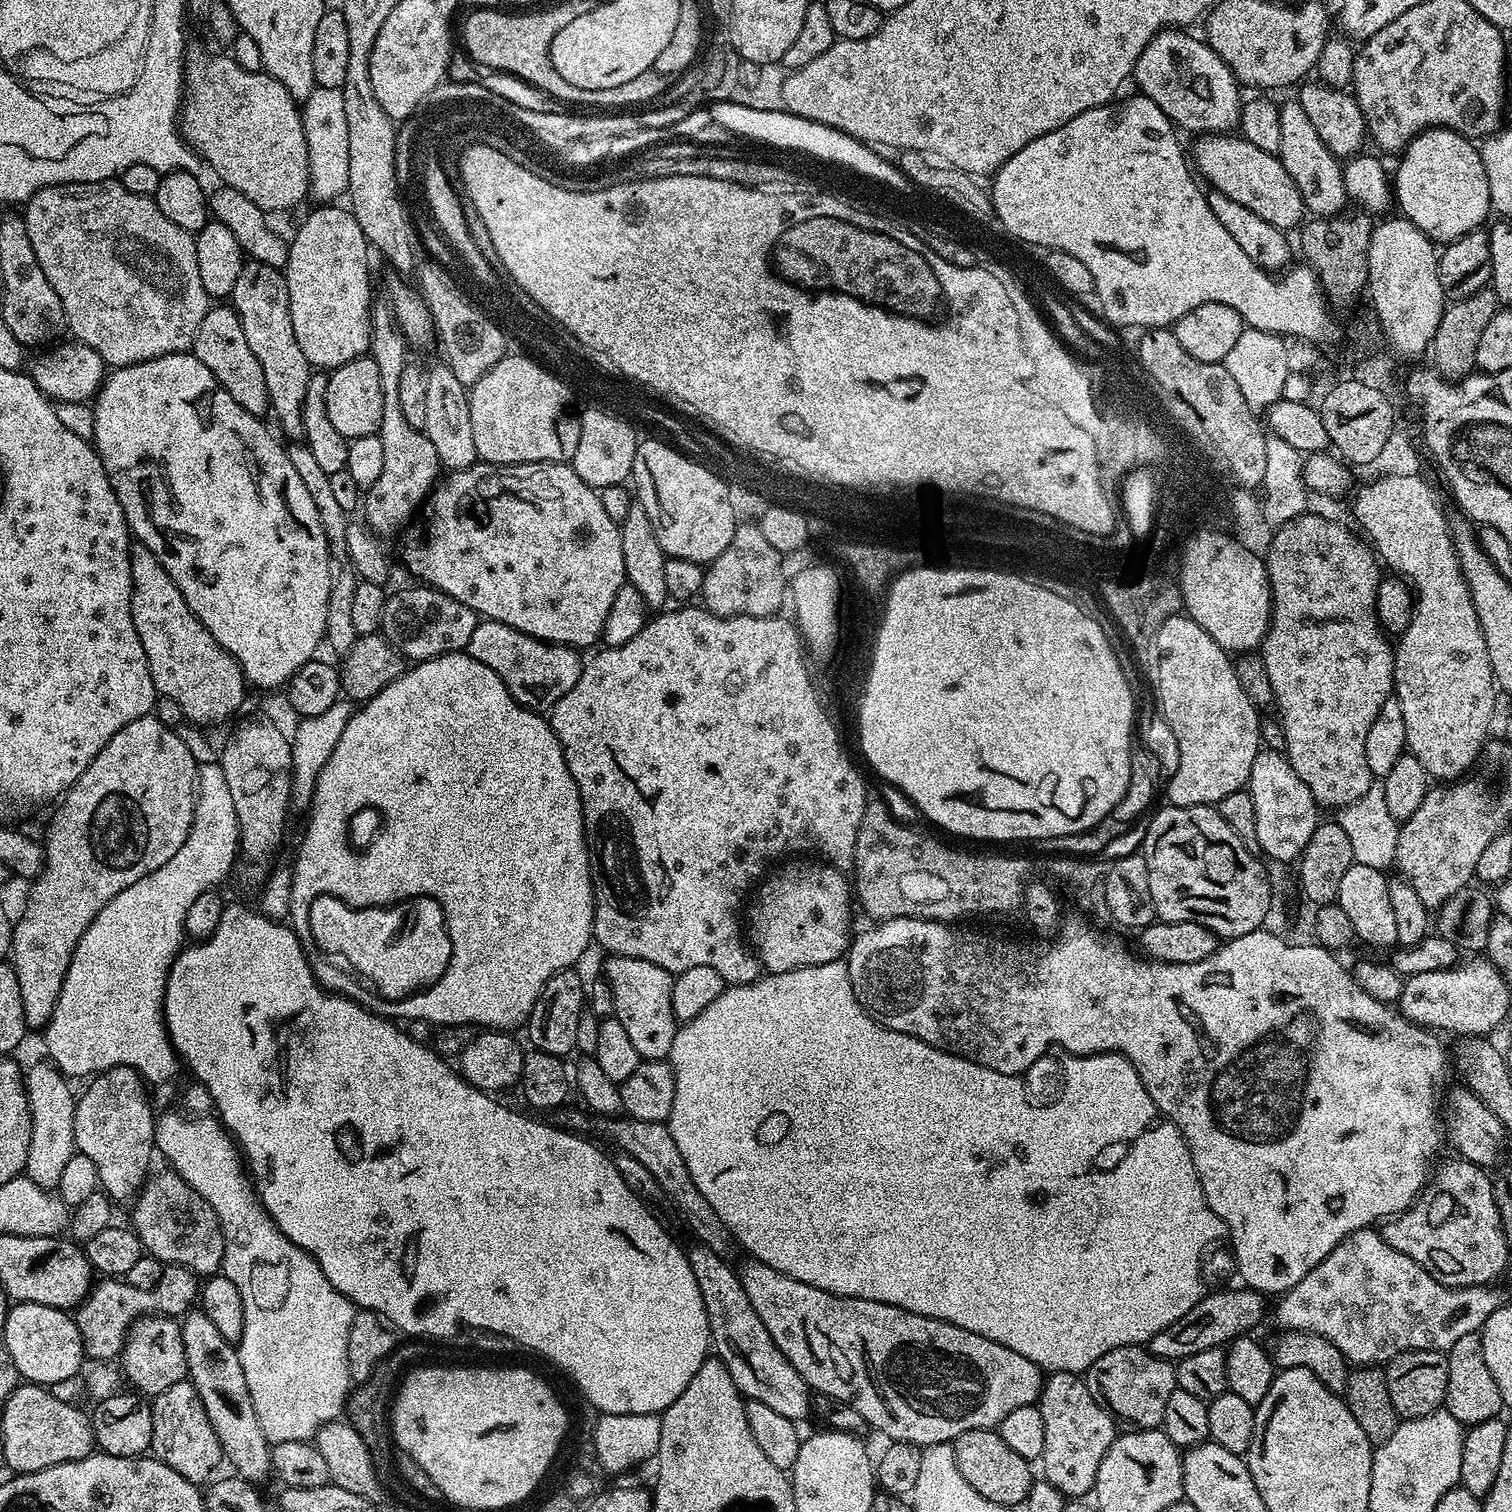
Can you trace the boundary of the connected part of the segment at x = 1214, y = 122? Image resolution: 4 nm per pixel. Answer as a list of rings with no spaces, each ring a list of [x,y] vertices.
[[[1179,27],[1166,28],[1160,32],[1144,47],[1136,63],[1134,84],[1145,96],[1150,104],[1156,107],[1157,112],[1166,114],[1177,129],[1192,132],[1191,134],[1228,134],[1240,123],[1240,110],[1242,107],[1241,85],[1236,75],[1230,70],[1226,62],[1222,62],[1210,45],[1199,35],[1191,36],[1191,31],[1181,30]]]

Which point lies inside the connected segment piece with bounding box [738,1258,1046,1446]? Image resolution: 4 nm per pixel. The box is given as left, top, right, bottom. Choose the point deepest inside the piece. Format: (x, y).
(920, 1380)

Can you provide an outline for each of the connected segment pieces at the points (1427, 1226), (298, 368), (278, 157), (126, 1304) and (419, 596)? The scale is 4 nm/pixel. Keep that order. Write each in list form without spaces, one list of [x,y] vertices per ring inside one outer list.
[[[1451,1158],[1444,1165],[1437,1167],[1431,1173],[1430,1179],[1422,1193],[1422,1198],[1418,1198],[1409,1206],[1406,1211],[1398,1216],[1393,1216],[1379,1229],[1379,1234],[1383,1240],[1390,1246],[1394,1246],[1394,1250],[1398,1250],[1398,1254],[1406,1254],[1406,1258],[1414,1258],[1414,1262],[1418,1262],[1418,1266],[1422,1266],[1422,1270],[1426,1270],[1439,1284],[1445,1284],[1447,1288],[1478,1288],[1481,1286],[1491,1285],[1492,1280],[1496,1280],[1504,1272],[1504,1267],[1508,1264],[1508,1252],[1510,1245],[1506,1242],[1506,1234],[1502,1230],[1502,1222],[1498,1214],[1498,1206],[1494,1202],[1494,1194],[1492,1193],[1492,1176],[1485,1169],[1479,1168],[1477,1164],[1471,1164],[1469,1160],[1463,1158]]]
[[[248,260],[242,266],[242,274],[238,274],[238,282],[234,282],[230,306],[239,314],[246,343],[254,358],[258,358],[258,366],[262,366],[269,409],[274,416],[276,412],[276,420],[289,436],[289,441],[303,441],[302,402],[306,400],[306,386],[310,386],[314,369],[306,354],[302,354],[298,338],[294,338],[294,322],[290,322],[290,294],[283,271],[266,266],[266,262]]]
[[[196,44],[187,49],[184,58],[184,99],[180,115],[178,117],[178,127],[180,135],[183,136],[196,153],[201,161],[204,160],[221,176],[223,183],[227,187],[238,190],[242,194],[246,194],[246,198],[254,201],[258,207],[266,214],[273,214],[272,212],[284,212],[287,208],[292,208],[295,204],[303,202],[304,198],[309,195],[309,180],[308,180],[308,156],[306,134],[303,132],[303,118],[301,116],[301,109],[298,107],[297,101],[293,100],[292,95],[284,86],[282,82],[278,82],[273,76],[268,75],[267,72],[261,70],[259,72],[251,72],[243,69],[237,64],[228,54],[217,54],[215,51],[203,48],[202,45]]]
[[[181,1264],[163,1265],[158,1282],[150,1286],[150,1290],[138,1290],[138,1286],[130,1286],[124,1278],[104,1278],[93,1283],[92,1291],[74,1312],[76,1325],[82,1334],[85,1357],[115,1361],[123,1353],[124,1342],[128,1339],[128,1329],[140,1317],[180,1318],[195,1305],[192,1304],[195,1300],[197,1303],[198,1277]]]
[[[415,587],[400,588],[393,596],[391,593],[385,599],[380,623],[384,639],[401,656],[412,662],[465,651],[470,642],[470,634],[474,634],[474,626],[478,623],[475,610],[436,588]]]

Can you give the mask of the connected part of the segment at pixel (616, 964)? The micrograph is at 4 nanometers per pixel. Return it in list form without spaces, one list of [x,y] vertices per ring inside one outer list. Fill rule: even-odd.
[[[625,956],[607,957],[604,964],[603,979],[607,980],[614,994],[614,1018],[622,1022],[627,1036],[630,1037],[634,1050],[638,1050],[641,1060],[668,1060],[672,1054],[678,1021],[672,1005],[673,973],[662,970],[662,966],[654,966],[654,962],[642,962],[642,958],[626,958]]]

